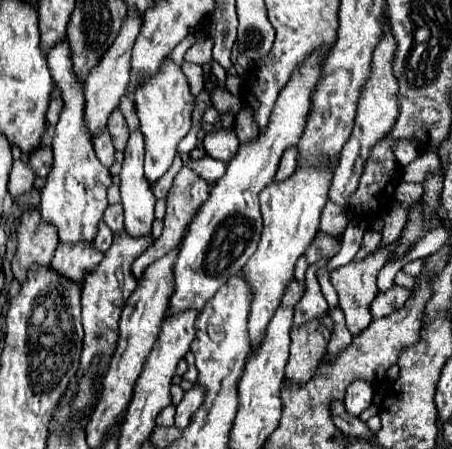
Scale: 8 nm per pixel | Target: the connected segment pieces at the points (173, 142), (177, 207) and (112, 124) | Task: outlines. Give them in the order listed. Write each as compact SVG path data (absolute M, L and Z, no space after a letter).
M167 57L155 75L149 75L135 85L133 99L137 115L141 119L141 133L145 141L145 177L149 183L153 183L171 167L177 155L177 143L191 129L195 95L191 93L189 81L181 71L181 65L173 63L173 59Z
M183 167L183 169L177 173L177 177L175 177L175 181L173 181L173 187L169 189L169 195L167 195L165 229L163 229L161 237L159 237L151 247L147 247L147 251L143 251L143 253L139 255L139 259L135 259L135 263L133 263L133 275L137 277L137 281L139 281L139 277L143 275L143 271L145 271L147 265L151 265L153 261L157 261L161 255L165 255L167 251L171 251L171 247L175 247L175 245L181 241L181 237L183 237L187 225L191 223L193 215L199 211L199 207L201 207L207 199L209 199L209 183L207 183L205 179L201 179L199 175L195 175L191 169Z
M119 109L113 111L113 115L109 117L109 123L107 123L109 131L111 131L111 139L113 139L113 145L117 151L125 151L127 147L127 141L129 141L129 129L127 129L127 123L125 123L125 117Z

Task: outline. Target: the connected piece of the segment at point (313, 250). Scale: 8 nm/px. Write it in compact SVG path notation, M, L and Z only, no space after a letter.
M319 231L315 235L315 239L311 241L311 245L307 247L305 257L307 257L309 265L313 265L313 263L317 263L317 259L333 257L337 251L339 251L339 243L331 235L325 235L323 231Z

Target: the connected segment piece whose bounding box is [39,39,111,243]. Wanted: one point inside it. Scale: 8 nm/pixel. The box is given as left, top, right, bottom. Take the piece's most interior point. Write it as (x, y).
(75, 195)

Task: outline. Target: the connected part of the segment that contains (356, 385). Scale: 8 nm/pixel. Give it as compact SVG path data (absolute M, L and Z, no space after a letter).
M355 379L349 387L347 387L347 395L345 395L345 409L351 415L359 415L363 409L367 409L371 405L371 397L373 397L373 387L365 381L365 379Z

